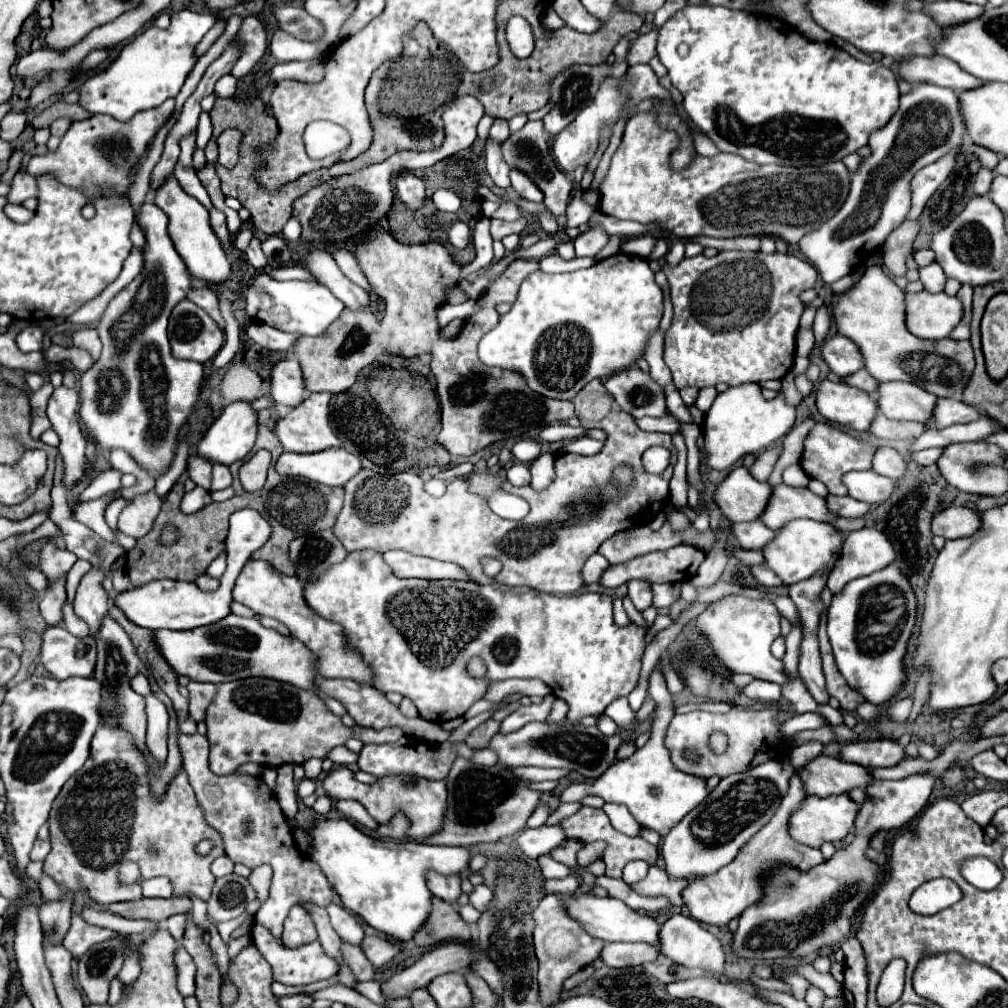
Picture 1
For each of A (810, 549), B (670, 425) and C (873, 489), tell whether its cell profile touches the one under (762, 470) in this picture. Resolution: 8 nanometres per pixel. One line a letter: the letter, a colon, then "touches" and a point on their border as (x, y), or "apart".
A: apart
B: apart
C: apart

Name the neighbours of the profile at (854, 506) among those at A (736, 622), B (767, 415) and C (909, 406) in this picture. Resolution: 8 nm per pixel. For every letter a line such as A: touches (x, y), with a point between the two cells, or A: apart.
A: apart
B: apart
C: apart

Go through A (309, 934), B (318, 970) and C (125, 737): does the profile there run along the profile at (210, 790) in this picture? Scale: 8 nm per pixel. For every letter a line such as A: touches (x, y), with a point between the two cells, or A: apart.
A: touches (285, 920)
B: touches (269, 931)
C: touches (203, 810)

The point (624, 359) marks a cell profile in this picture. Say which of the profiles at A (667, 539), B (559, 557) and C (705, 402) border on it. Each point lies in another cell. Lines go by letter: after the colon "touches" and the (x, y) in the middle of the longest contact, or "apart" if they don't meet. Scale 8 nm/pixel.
A: apart
B: touches (585, 385)
C: apart

